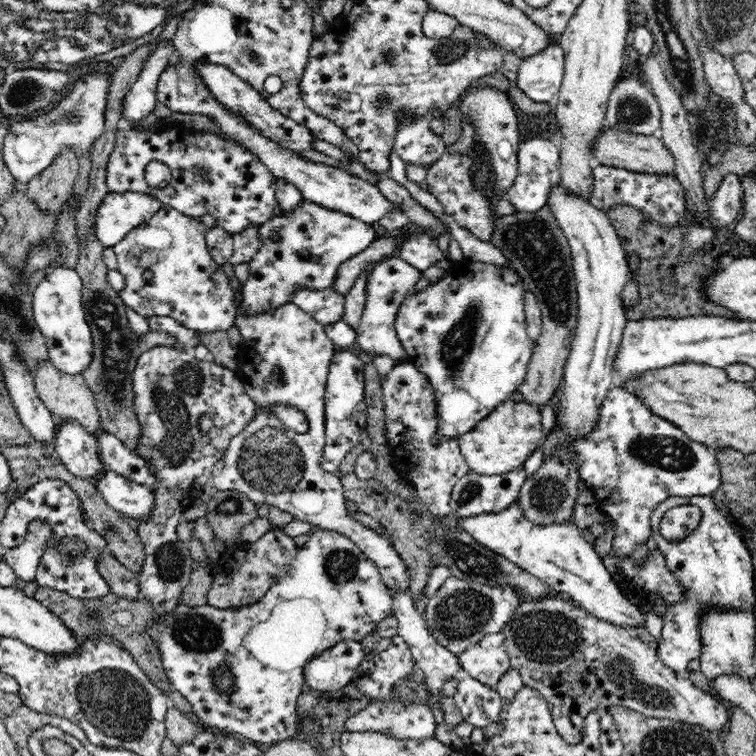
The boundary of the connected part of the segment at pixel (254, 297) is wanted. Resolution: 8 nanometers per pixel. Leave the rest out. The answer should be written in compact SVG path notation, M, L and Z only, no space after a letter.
M308 200L298 203L283 213L276 213L264 224L259 225L257 238L261 245L257 253L248 261L249 278L241 288L242 300L237 306L240 315L262 315L274 313L283 305L292 303L292 298L301 289L330 289L334 286L338 267L349 258L366 250L368 245L376 240L377 233L373 225L366 224L357 218L337 210L320 206Z

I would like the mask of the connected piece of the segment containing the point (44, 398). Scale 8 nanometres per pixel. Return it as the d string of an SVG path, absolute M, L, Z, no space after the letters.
M50 360L44 361L38 367L34 375L35 391L39 399L51 410L57 421L73 421L79 423L80 426L92 435L97 435L101 429L101 419L96 397L86 384L82 374L64 374L50 363Z

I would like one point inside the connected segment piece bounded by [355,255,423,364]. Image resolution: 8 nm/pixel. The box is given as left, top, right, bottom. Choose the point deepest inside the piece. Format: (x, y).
(390, 281)

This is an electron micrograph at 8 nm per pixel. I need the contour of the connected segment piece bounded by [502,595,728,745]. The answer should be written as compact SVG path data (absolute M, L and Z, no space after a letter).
M558 596L524 600L504 626L502 633L505 636L511 667L520 673L524 685L538 690L544 697L557 733L569 745L578 744L583 740L585 723L589 720L591 712L603 711L610 706L623 706L638 714L645 714L648 718L665 718L697 725L705 732L716 732L717 736L726 732L727 704L714 694L705 693L694 686L686 674L678 674L672 667L664 665L660 660L659 651L640 640L631 630L601 621Z

